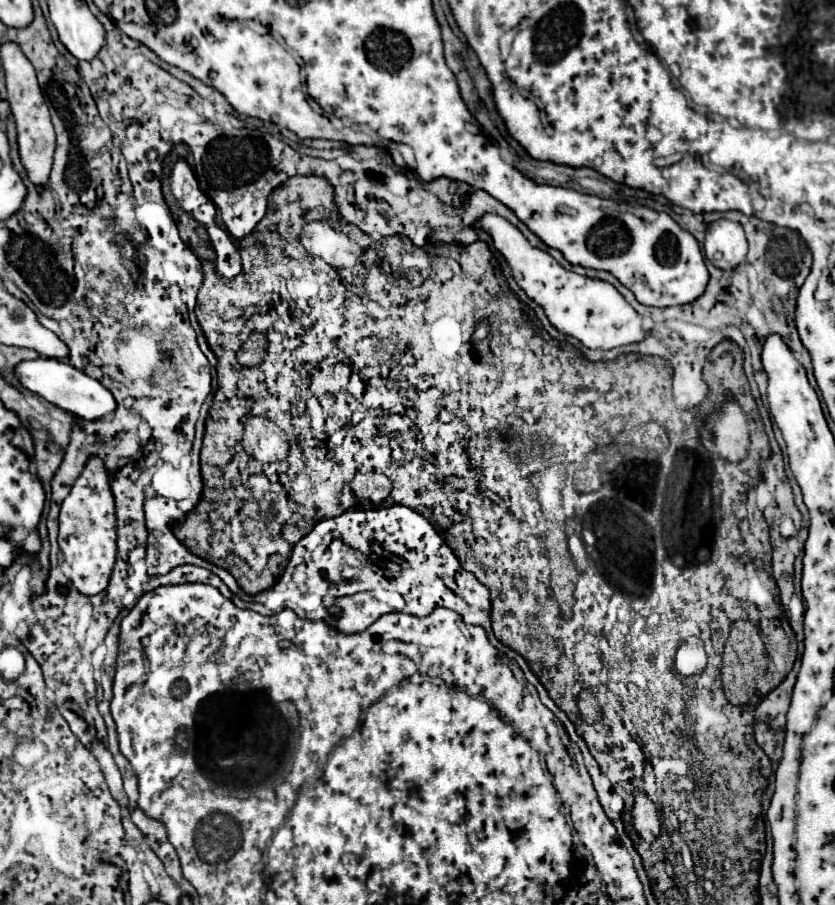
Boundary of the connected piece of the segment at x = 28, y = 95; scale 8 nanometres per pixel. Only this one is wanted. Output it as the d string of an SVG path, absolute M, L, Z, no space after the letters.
M3 44L1 46L1 64L7 76L7 94L9 94L9 104L11 112L15 116L17 124L17 142L19 142L19 156L21 162L27 170L29 180L37 186L37 190L43 190L45 184L49 182L51 166L53 166L53 154L55 154L55 130L49 118L49 110L43 98L43 92L37 84L35 68L31 62L23 56L17 44Z

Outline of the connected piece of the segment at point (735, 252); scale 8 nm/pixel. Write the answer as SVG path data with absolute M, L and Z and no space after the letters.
M725 218L711 222L703 250L707 260L721 270L733 270L739 266L747 254L747 238L741 224Z

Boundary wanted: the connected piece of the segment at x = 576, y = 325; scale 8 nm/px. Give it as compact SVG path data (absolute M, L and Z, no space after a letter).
M485 214L475 226L491 234L495 248L505 256L511 268L515 282L527 292L529 298L533 298L539 306L545 308L547 318L559 332L577 338L587 348L603 350L639 342L647 336L647 332L643 332L641 328L641 316L609 282L591 280L587 276L579 276L575 272L565 270L557 264L553 256L539 248L533 248L513 224L509 224L497 214Z

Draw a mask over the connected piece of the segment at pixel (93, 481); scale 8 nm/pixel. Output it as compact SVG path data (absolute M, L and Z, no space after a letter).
M89 456L81 476L61 504L59 548L71 566L71 582L81 594L93 596L109 586L117 560L117 516L109 472L99 456Z

